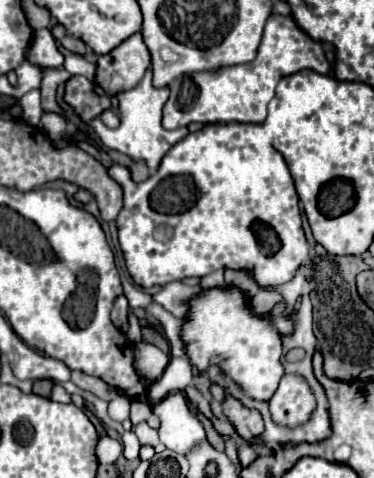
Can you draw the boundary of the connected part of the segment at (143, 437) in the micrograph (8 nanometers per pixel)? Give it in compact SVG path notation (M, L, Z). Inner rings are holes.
M139 423L133 427L133 430L141 445L157 445L159 443L157 431L153 427L149 427L147 423Z

